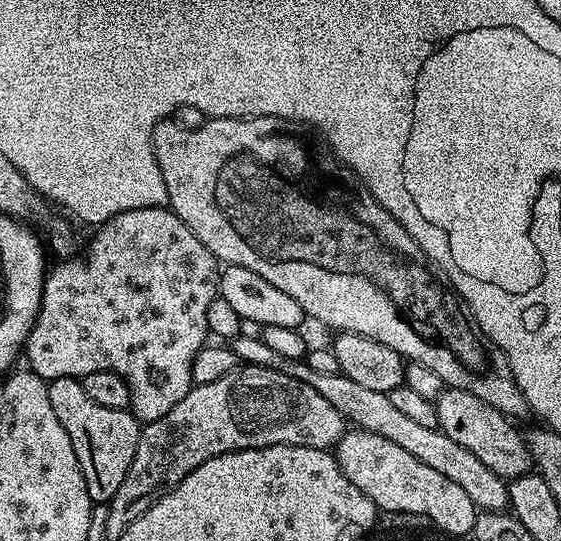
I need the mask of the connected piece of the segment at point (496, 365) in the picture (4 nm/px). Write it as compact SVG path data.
M217 117L204 120L203 125L196 129L181 127L174 119L162 121L153 127L151 142L155 152L155 167L161 171L161 179L165 179L167 205L179 216L181 223L185 223L185 227L189 227L189 231L193 231L193 235L197 235L197 239L201 239L201 243L209 247L216 261L224 266L236 265L249 267L249 271L257 271L261 279L273 283L273 287L285 291L285 295L290 295L295 302L301 303L304 314L310 320L312 317L313 320L328 325L331 331L356 333L369 339L377 339L377 343L393 347L393 351L399 352L407 361L421 363L424 367L429 367L429 371L441 375L444 386L469 391L469 395L477 395L477 399L489 403L489 407L501 411L509 418L520 419L519 417L528 416L527 400L521 395L521 387L517 387L513 371L509 371L509 363L503 352L483 334L481 327L476 325L462 297L425 255L425 251L421 251L409 231L405 231L405 227L401 227L401 223L397 223L397 219L393 219L393 215L389 215L389 211L385 211L385 207L381 207L377 199L373 199L373 195L363 186L359 176L331 152L330 145L322 136L304 131L292 122L280 121L278 117Z

